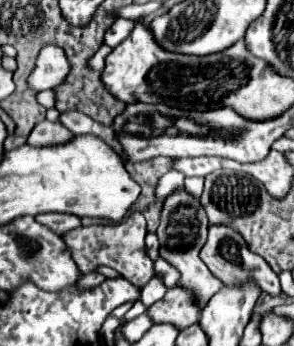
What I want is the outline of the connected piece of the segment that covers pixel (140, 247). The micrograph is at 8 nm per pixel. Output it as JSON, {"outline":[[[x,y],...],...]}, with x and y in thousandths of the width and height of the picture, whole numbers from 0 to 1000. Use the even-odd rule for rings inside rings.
{"outline":[[[435,616],[408,645],[381,650],[313,650],[313,656],[265,656],[224,673],[211,691],[231,708],[245,749],[259,754],[279,795],[320,789],[340,766],[395,777],[422,806],[435,806],[463,829],[490,829],[524,801],[524,754],[497,731],[497,639],[483,616]]]}

